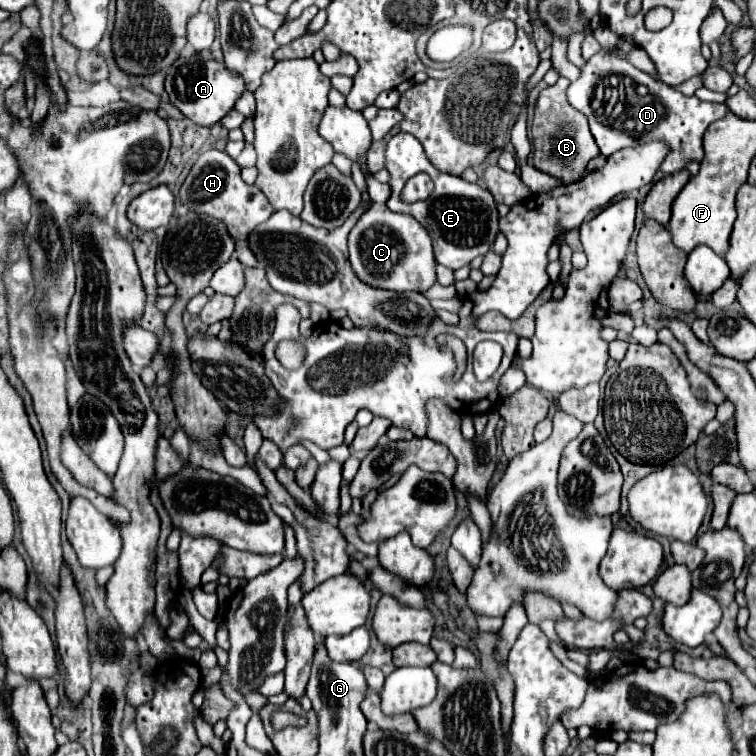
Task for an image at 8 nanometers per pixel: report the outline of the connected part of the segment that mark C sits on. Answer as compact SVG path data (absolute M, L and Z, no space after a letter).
M392 212L390 230L352 230L348 238L350 248L350 264L358 278L374 288L386 288L394 292L424 292L436 282L436 260L432 254L432 240L408 214L396 214Z

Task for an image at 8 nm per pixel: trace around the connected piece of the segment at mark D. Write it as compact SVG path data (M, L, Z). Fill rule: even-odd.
M618 48L600 50L592 56L580 72L580 78L568 86L568 102L588 118L590 132L604 156L618 152L620 148L642 144L646 140L666 140L670 144L670 156L662 162L664 174L674 174L684 168L688 160L702 160L702 136L706 128L724 116L726 106L714 102L702 102L696 96L684 96L668 86L646 84L646 74L632 66L618 54Z

